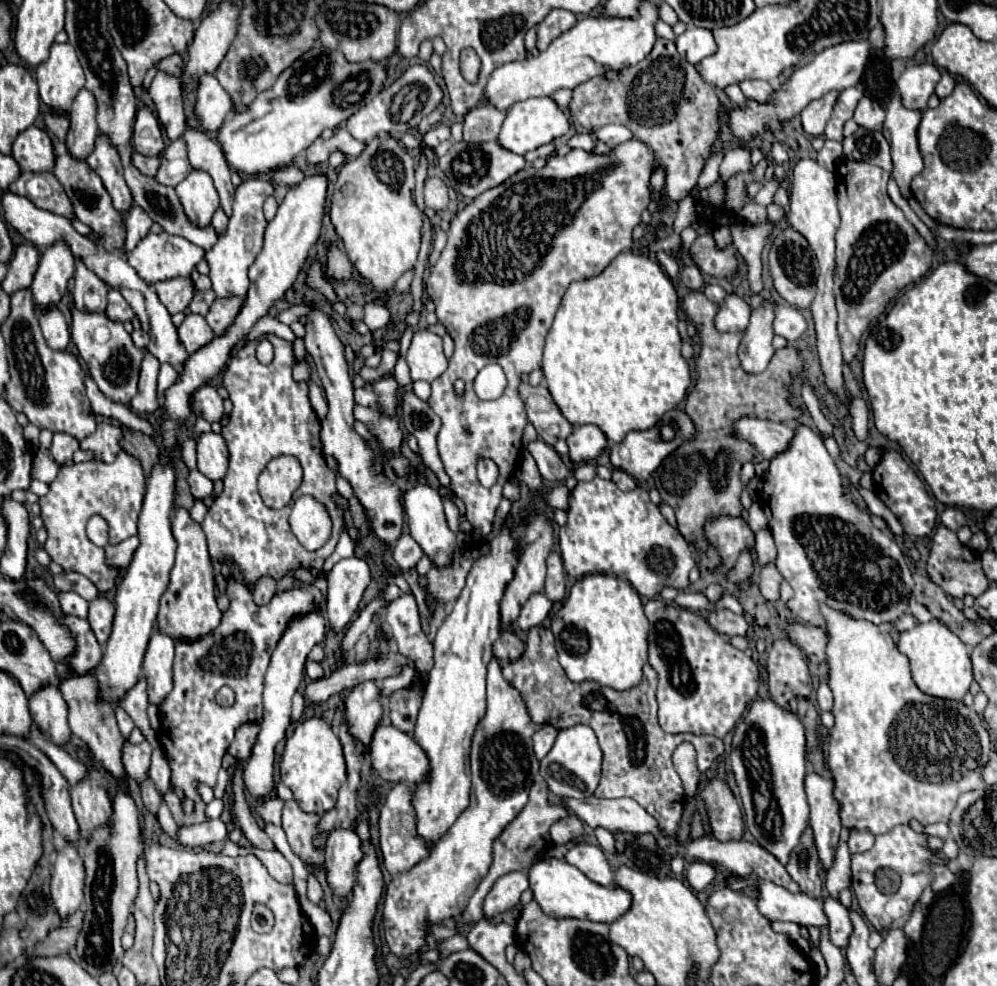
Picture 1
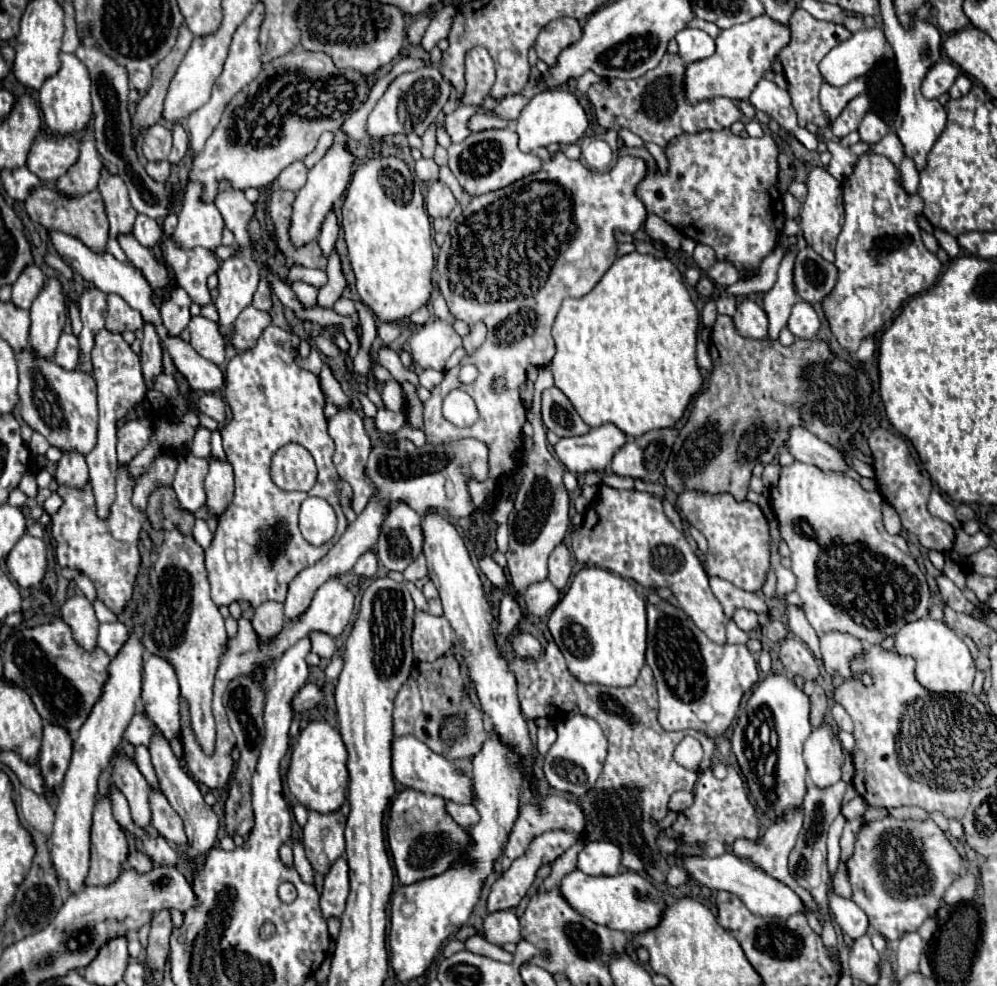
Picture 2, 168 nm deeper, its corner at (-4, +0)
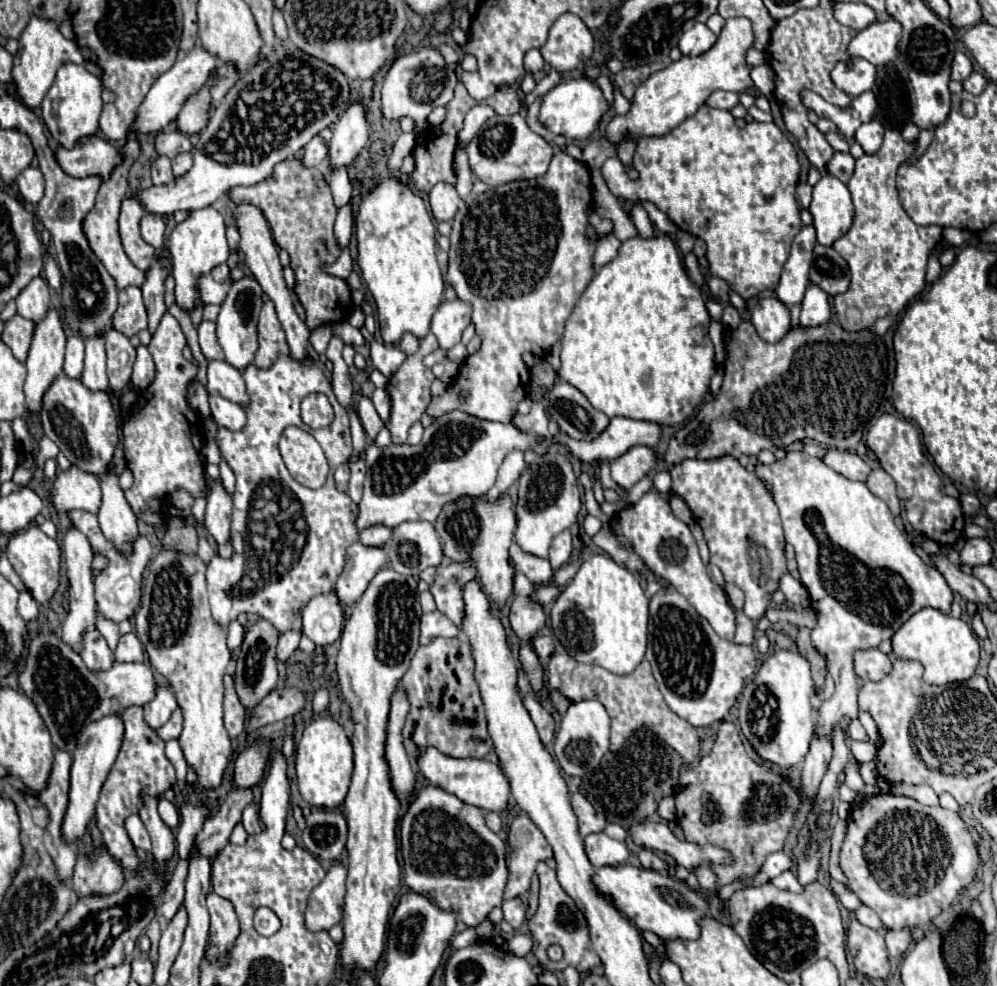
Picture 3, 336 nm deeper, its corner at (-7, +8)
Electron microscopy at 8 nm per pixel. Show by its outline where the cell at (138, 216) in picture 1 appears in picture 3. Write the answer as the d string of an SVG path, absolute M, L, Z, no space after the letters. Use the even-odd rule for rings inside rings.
M144 214L142 222L140 222L140 228L142 228L142 238L154 246L154 248L162 248L164 246L164 222L160 216L156 214Z

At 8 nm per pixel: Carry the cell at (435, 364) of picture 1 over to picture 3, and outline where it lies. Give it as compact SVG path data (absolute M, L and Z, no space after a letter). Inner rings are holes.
M444 300L432 316L430 332L438 338L440 348L450 350L454 344L460 342L462 332L472 320L472 308L464 300Z

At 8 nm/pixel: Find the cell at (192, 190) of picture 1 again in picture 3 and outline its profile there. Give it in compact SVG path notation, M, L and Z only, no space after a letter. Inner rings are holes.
M208 206L202 210L190 212L190 218L176 224L172 234L166 240L166 246L172 256L172 276L176 282L176 306L184 312L192 312L194 308L202 306L200 292L198 292L198 280L206 276L212 268L218 264L224 264L230 256L230 248L226 242L226 222L222 214Z

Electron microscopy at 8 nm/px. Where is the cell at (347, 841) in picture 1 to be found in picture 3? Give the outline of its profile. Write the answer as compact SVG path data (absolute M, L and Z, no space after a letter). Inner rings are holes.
M334 864L320 886L308 896L308 908L304 912L304 922L310 932L330 930L342 922L346 894L346 868Z

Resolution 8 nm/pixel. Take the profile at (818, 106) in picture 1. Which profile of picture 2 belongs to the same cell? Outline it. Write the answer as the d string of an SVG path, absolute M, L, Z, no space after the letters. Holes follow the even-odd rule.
M857 78L857 80L851 80L849 84L841 86L841 88L835 88L835 86L829 86L827 82L823 82L821 86L821 92L819 92L819 100L821 100L821 108L823 108L823 116L827 118L827 122L831 124L839 112L847 106L847 102L859 94L865 92L865 82L863 78Z

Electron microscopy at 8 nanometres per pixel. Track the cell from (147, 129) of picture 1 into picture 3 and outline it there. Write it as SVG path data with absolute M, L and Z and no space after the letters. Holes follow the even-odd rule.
M158 132L158 134L154 134L154 136L156 136L156 150L158 150L158 154L162 154L162 156L174 158L174 156L178 156L180 152L192 152L192 150L194 150L190 138L184 136L184 134L180 134L180 132L170 132L170 134Z

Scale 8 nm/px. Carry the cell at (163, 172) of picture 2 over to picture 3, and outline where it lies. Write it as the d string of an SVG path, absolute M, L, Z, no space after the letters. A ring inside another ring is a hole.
M160 156L152 166L152 182L154 186L162 186L162 184L168 184L170 180L174 180L170 160L166 156Z

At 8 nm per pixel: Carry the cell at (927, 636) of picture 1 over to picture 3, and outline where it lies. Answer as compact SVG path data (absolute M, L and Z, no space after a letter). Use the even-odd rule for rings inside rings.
M922 608L908 622L904 622L892 636L892 650L898 658L922 662L926 668L924 680L928 684L964 682L974 676L980 660L980 644L970 626L964 620L944 614L936 608Z

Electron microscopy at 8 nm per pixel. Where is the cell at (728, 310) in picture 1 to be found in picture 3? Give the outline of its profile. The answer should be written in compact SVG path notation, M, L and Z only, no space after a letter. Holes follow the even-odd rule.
M762 298L752 308L752 324L766 342L778 342L792 330L790 308L778 298Z

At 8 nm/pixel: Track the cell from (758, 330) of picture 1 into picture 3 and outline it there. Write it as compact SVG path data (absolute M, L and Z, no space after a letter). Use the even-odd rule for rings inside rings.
M812 226L802 228L792 242L790 258L784 264L782 278L776 288L776 296L786 306L802 302L802 296L810 284L810 260L814 246L816 246L816 230Z

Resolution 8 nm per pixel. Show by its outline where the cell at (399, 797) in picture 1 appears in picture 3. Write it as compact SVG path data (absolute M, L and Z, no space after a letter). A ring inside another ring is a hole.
M426 786L416 794L416 800L410 804L400 824L406 886L412 888L416 894L428 896L442 910L456 912L458 920L472 928L484 922L492 908L502 904L502 896L504 896L504 888L508 880L506 842L502 842L498 834L486 828L484 816L486 816L484 810L464 804L454 794L438 786Z

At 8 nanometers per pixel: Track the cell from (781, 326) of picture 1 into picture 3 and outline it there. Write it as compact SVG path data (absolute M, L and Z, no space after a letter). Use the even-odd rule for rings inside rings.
M810 284L806 290L806 296L802 300L800 324L802 326L820 326L820 324L828 322L830 316L832 316L830 296L816 284Z

